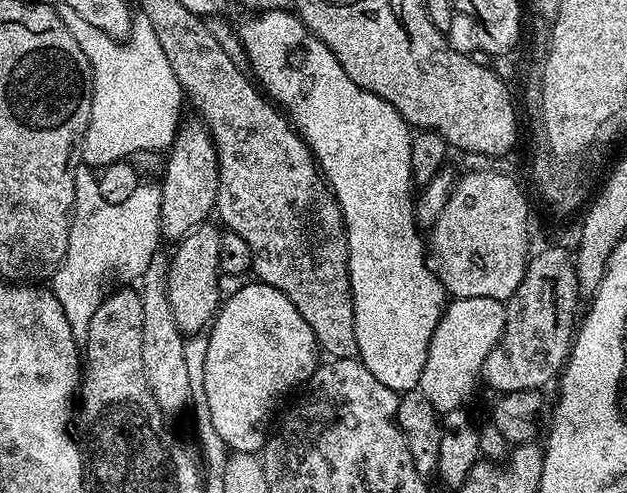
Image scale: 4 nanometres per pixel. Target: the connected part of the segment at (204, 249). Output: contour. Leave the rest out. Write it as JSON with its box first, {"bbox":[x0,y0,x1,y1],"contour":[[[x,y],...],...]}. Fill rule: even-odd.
{"bbox":[166,225,222,336],"contour":[[[212,225],[193,228],[188,235],[175,243],[176,251],[171,251],[170,254],[166,292],[170,300],[170,312],[174,312],[174,324],[178,324],[181,334],[185,336],[207,331],[222,301],[222,275],[218,254],[222,230],[219,225]]]}

